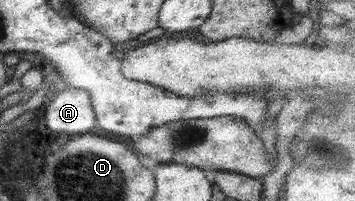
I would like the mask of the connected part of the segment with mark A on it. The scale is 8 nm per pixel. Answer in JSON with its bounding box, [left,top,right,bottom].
[45,87,96,136]

